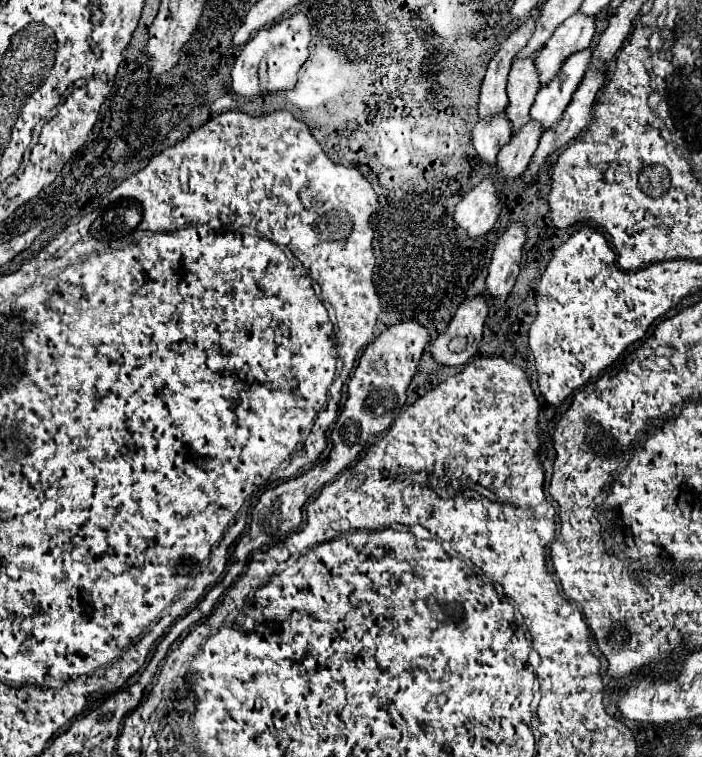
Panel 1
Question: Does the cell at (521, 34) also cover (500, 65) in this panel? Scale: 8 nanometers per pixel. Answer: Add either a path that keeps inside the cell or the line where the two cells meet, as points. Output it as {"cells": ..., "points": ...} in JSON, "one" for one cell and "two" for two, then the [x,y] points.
{"cells":"one","points":[[511,51]]}

